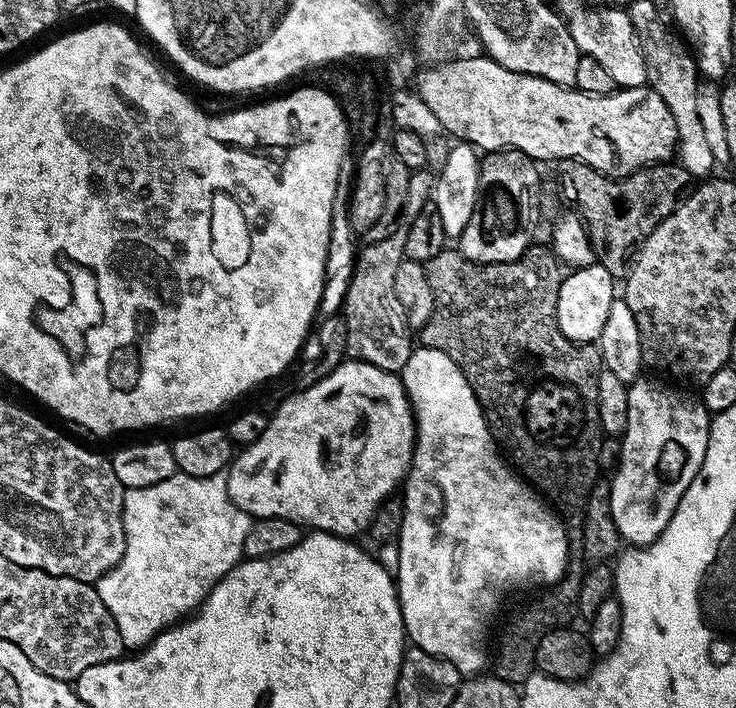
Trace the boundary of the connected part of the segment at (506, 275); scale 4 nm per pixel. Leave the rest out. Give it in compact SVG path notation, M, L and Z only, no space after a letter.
M452 246L445 247L443 252L434 254L434 258L430 258L428 263L424 265L426 282L430 282L430 286L434 290L434 314L430 314L430 322L426 322L426 326L419 329L418 340L423 347L442 350L446 354L450 354L450 358L454 358L454 362L460 367L462 374L466 374L466 378L478 398L484 417L488 420L488 429L492 431L497 445L501 449L505 446L514 446L514 450L507 452L509 457L526 450L528 444L536 444L536 456L532 456L532 472L527 476L527 479L545 497L552 496L553 501L551 500L551 503L561 513L576 512L576 514L580 514L586 508L588 495L591 494L592 487L598 481L598 450L602 439L600 419L598 418L598 374L602 370L602 361L600 349L595 343L573 344L562 334L556 317L562 265L551 251L545 250L543 252L542 249L536 247L530 246L518 259L501 264L479 264L473 260L467 260L461 252Z

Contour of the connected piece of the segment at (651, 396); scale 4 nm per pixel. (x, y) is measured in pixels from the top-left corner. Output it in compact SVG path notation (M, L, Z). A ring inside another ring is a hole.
M637 378L628 385L630 418L620 440L620 458L611 477L610 510L624 542L652 544L666 530L682 494L706 458L710 414L699 399L691 400L664 384Z

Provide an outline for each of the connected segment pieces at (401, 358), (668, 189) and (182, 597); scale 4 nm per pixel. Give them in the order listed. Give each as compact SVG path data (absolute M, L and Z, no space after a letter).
M419 169L409 175L407 202L400 223L389 236L382 238L382 242L361 247L352 268L352 277L348 280L348 289L344 292L342 315L346 322L347 355L370 366L378 366L378 370L398 374L406 366L414 347L414 336L406 322L406 314L398 302L398 294L394 294L394 274L404 260L406 230L421 213L422 206L429 203L435 191L435 177L435 173L428 169Z
M561 160L558 168L560 168L560 188L564 191L565 198L576 207L573 208L575 215L584 221L584 227L588 229L593 257L599 264L606 266L606 270L610 270L614 278L623 277L629 271L630 257L637 251L638 246L643 244L645 238L666 219L666 215L660 212L660 208L668 208L673 211L675 206L672 200L680 203L682 199L680 188L686 188L684 180L694 180L684 168L672 162L657 162L623 178L604 176L580 160Z
M224 472L210 474L206 478L177 474L166 478L166 482L158 482L158 486L127 489L124 493L124 553L112 569L108 571L104 577L96 581L94 585L96 593L102 598L106 610L110 610L110 614L122 634L122 642L124 643L125 649L143 649L159 632L163 632L164 629L181 623L189 614L195 613L202 601L210 594L212 587L215 586L233 566L240 563L244 556L246 534L250 534L253 523L253 517L240 509L230 498L230 494L228 493L228 478Z

